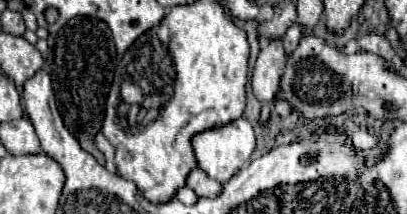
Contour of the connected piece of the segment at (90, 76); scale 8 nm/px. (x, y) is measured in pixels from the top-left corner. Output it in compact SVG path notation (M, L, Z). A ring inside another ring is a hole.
M77 16L69 20L59 32L49 34L47 42L47 68L53 80L57 110L63 118L63 124L77 138L81 148L89 152L101 166L105 166L105 158L95 146L95 134L99 134L103 128L105 102L117 66L117 52L111 30L101 20Z

